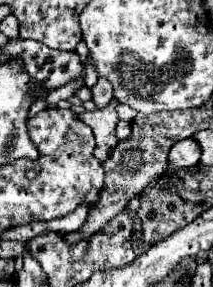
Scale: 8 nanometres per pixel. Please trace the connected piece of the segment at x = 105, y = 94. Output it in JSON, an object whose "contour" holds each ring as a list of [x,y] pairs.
{"contour":[[[100,77],[98,83],[92,87],[92,101],[100,107],[106,107],[110,101],[112,101],[112,89],[110,89],[110,83]]]}

